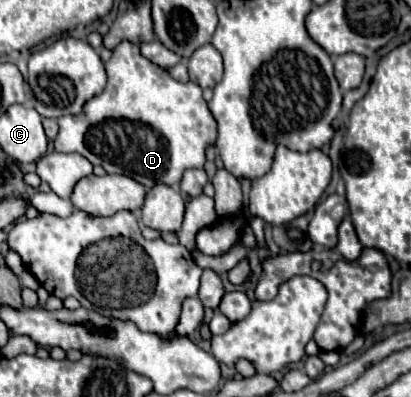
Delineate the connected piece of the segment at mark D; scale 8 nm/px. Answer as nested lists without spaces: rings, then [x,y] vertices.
[[[122,41],[106,63],[108,85],[104,93],[92,97],[78,115],[66,115],[58,119],[60,133],[54,139],[54,147],[60,153],[80,153],[92,165],[104,167],[106,173],[126,175],[144,187],[154,187],[158,183],[176,187],[186,169],[202,169],[206,163],[204,151],[208,145],[216,143],[218,131],[216,121],[202,97],[202,89],[194,83],[180,83],[170,77],[168,69],[150,63],[142,53],[140,45]]]

